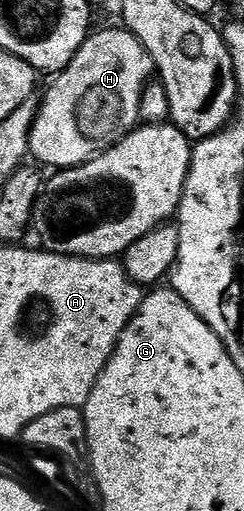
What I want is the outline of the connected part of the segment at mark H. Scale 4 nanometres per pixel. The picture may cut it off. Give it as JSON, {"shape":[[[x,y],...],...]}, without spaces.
{"shape":[[[118,27],[119,29],[103,29],[92,32],[85,39],[85,43],[77,51],[77,55],[73,55],[73,59],[63,68],[63,71],[56,74],[56,77],[51,87],[48,89],[46,95],[42,96],[40,100],[40,107],[38,115],[35,117],[34,123],[31,125],[30,143],[28,145],[28,152],[34,156],[37,155],[38,159],[45,165],[49,165],[51,169],[79,169],[85,164],[86,161],[92,161],[96,155],[105,152],[106,149],[116,145],[120,139],[127,137],[132,131],[140,124],[139,108],[141,107],[141,95],[145,91],[145,87],[152,80],[155,73],[155,64],[149,55],[149,51],[137,40],[136,37],[130,33],[125,27]]]}

